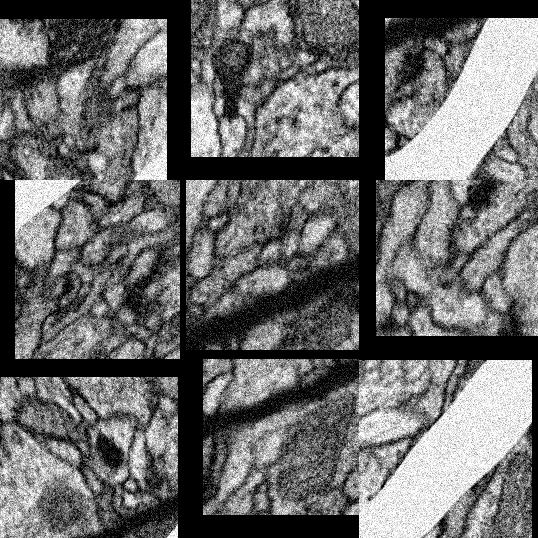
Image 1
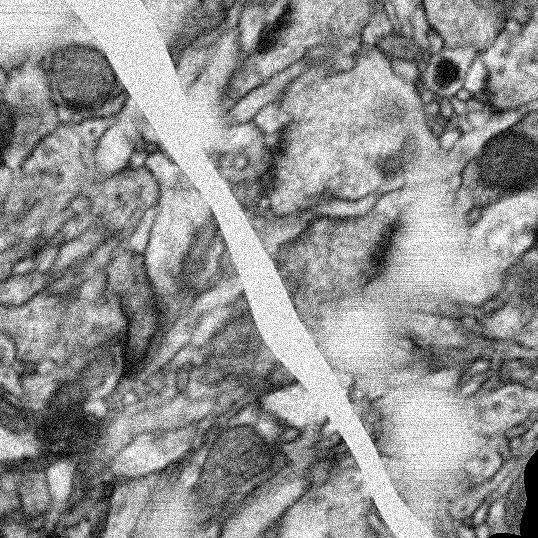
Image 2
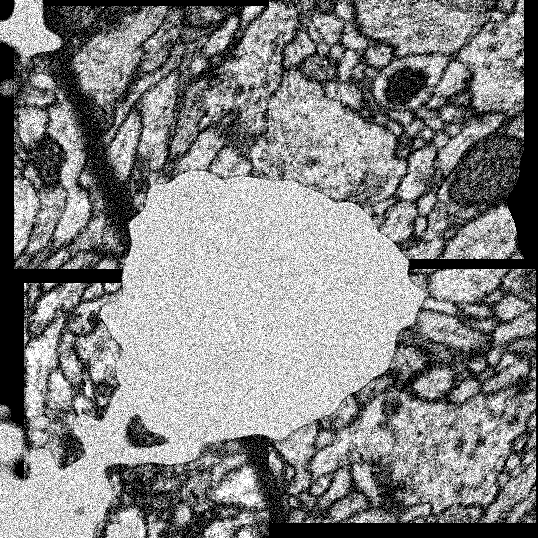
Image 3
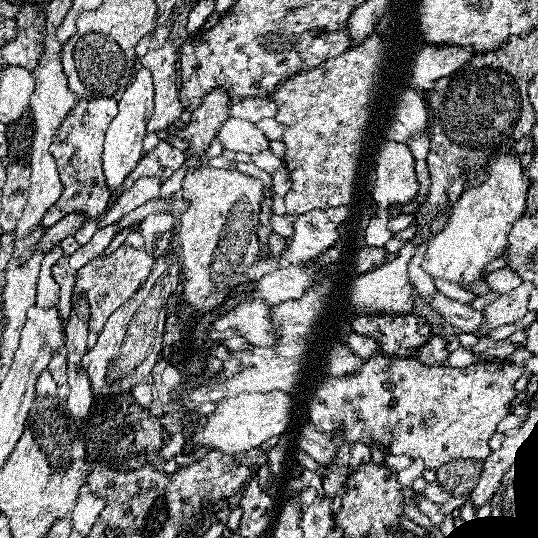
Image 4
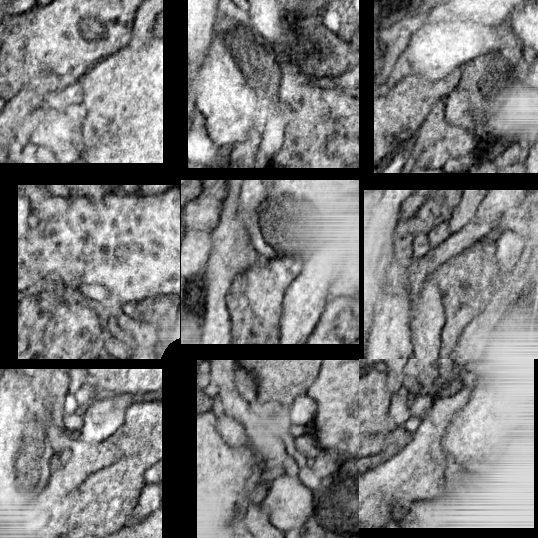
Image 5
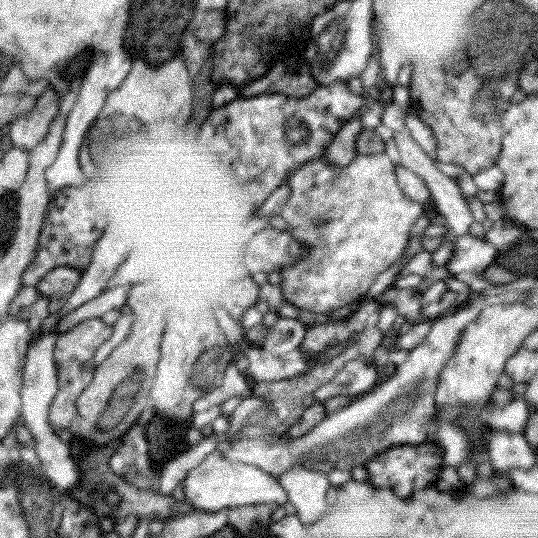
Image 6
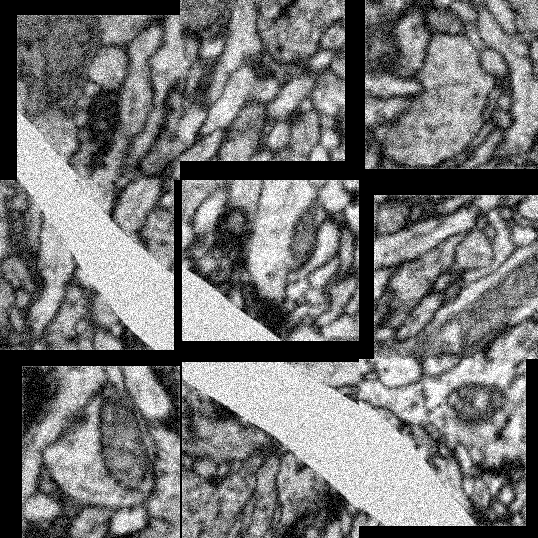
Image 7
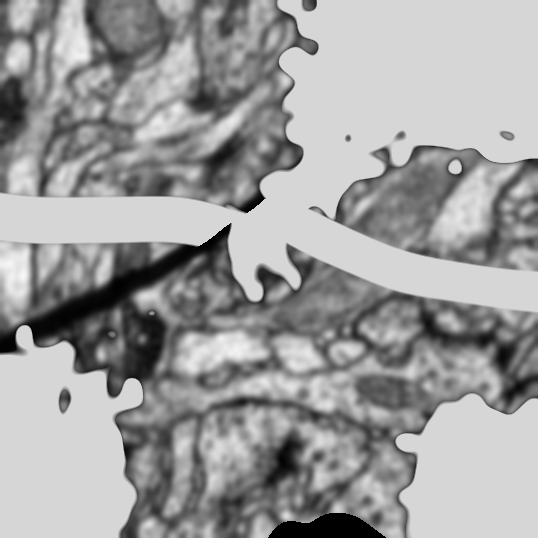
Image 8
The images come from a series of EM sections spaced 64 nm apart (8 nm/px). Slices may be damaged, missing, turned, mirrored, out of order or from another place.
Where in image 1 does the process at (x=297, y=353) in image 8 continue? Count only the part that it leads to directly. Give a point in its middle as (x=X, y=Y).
(x=30, y=239)

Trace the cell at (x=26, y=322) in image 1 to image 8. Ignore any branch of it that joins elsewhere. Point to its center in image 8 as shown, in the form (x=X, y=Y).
(x=263, y=532)

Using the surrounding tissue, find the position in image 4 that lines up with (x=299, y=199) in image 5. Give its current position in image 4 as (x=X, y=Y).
(x=107, y=41)

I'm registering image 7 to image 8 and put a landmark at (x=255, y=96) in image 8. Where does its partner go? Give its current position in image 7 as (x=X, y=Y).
(x=316, y=76)

